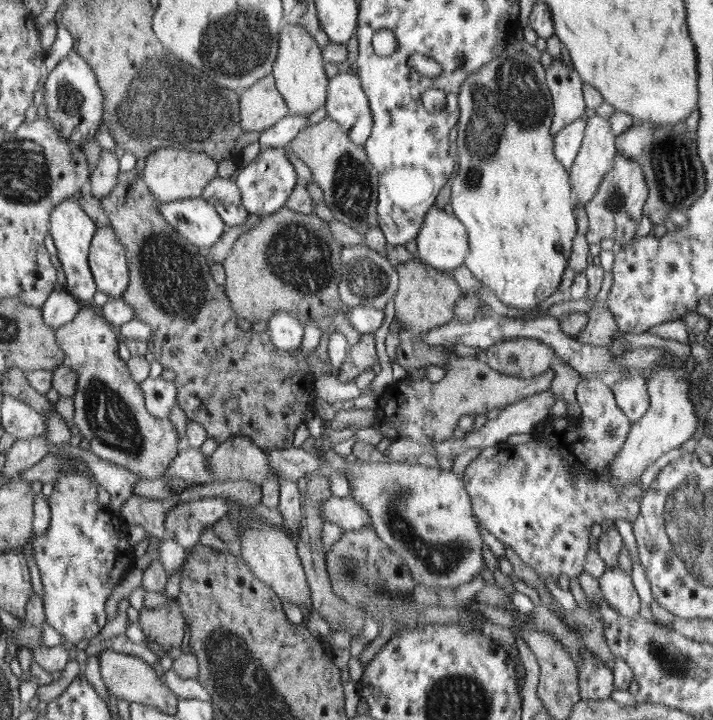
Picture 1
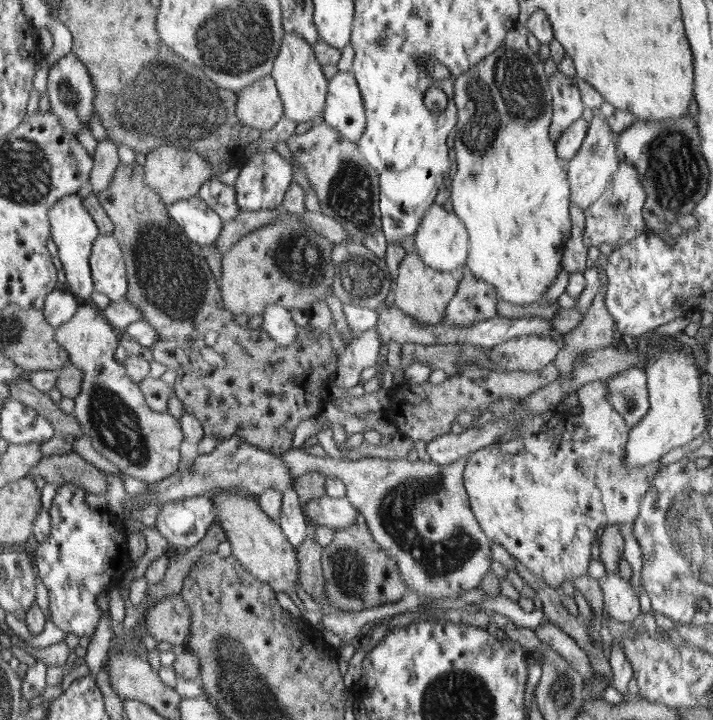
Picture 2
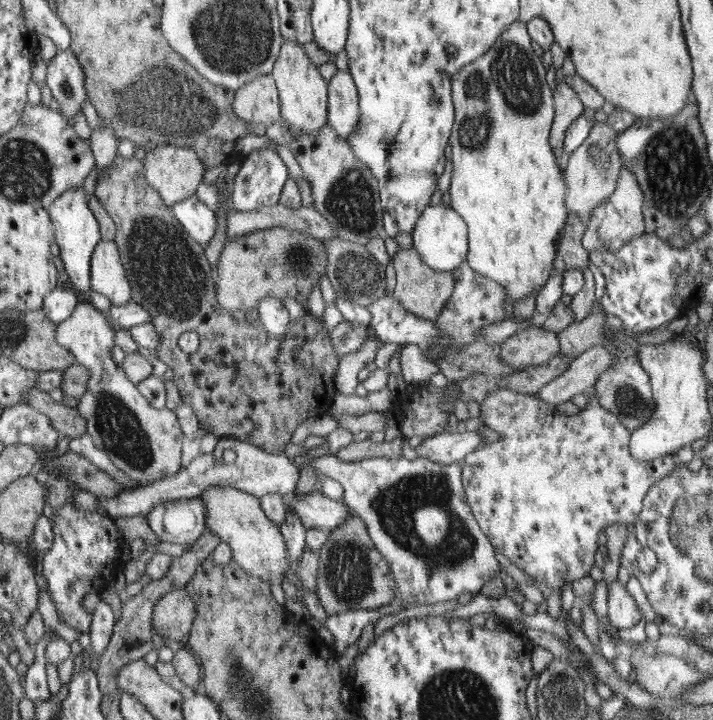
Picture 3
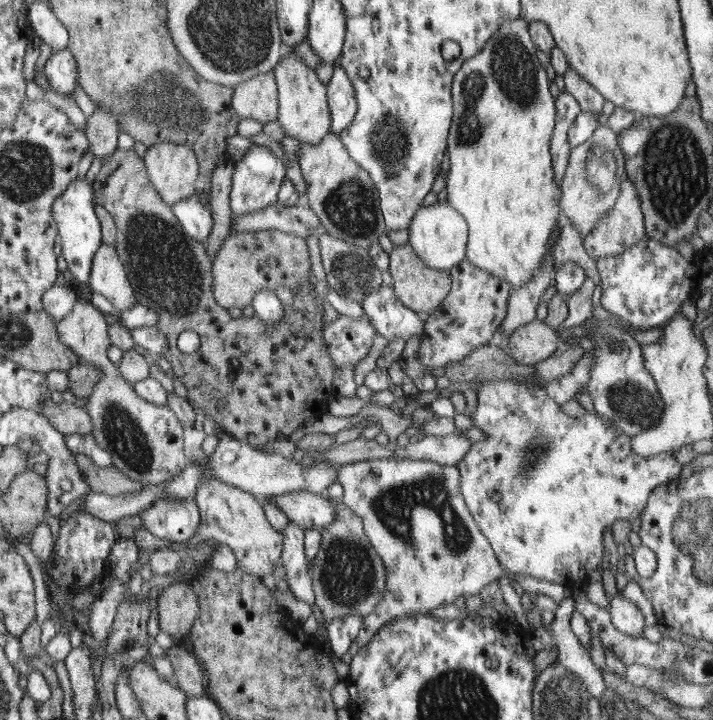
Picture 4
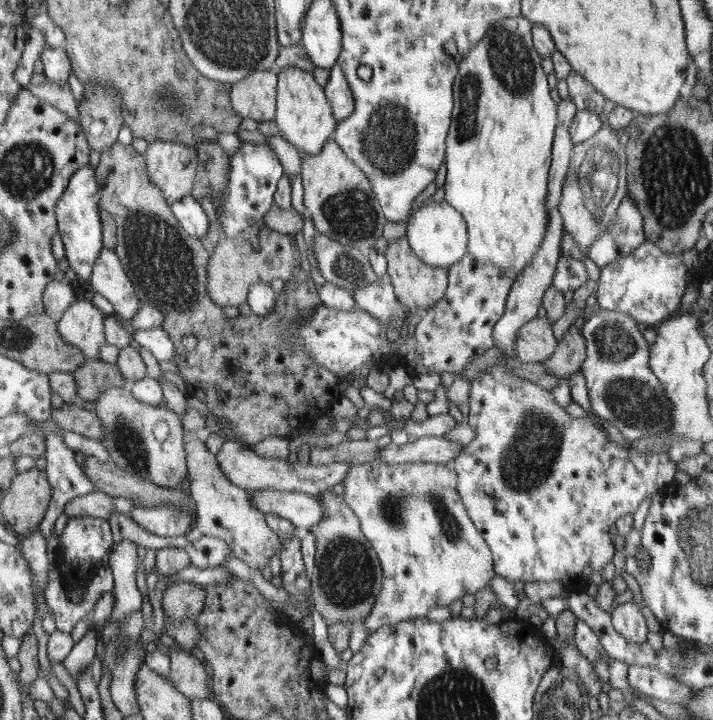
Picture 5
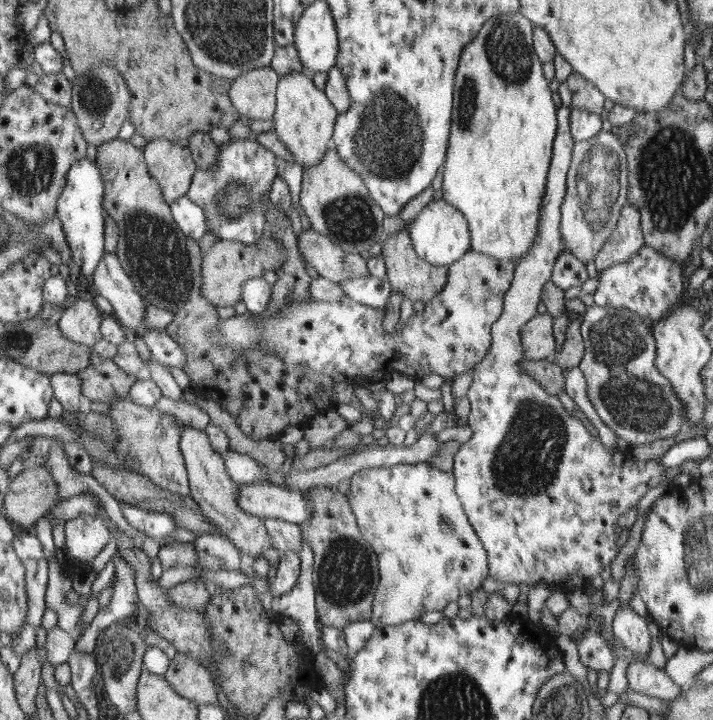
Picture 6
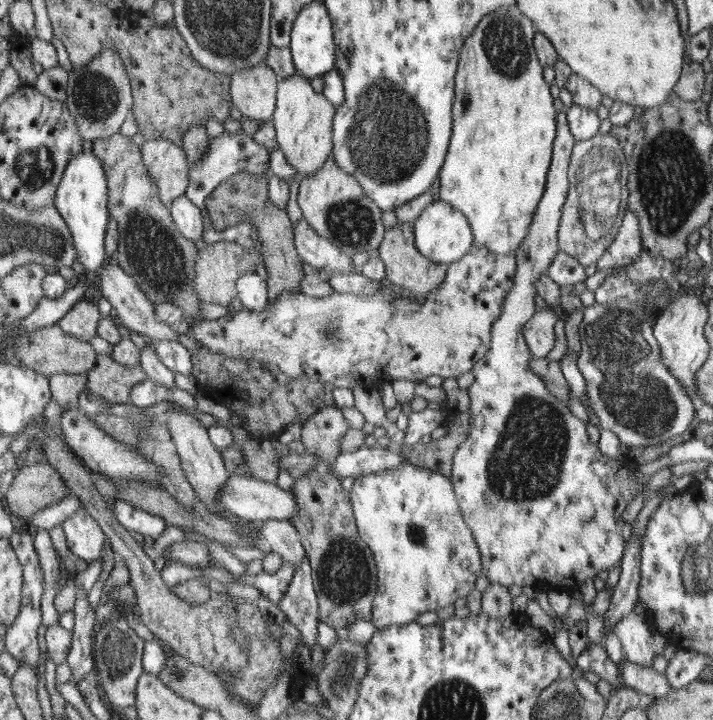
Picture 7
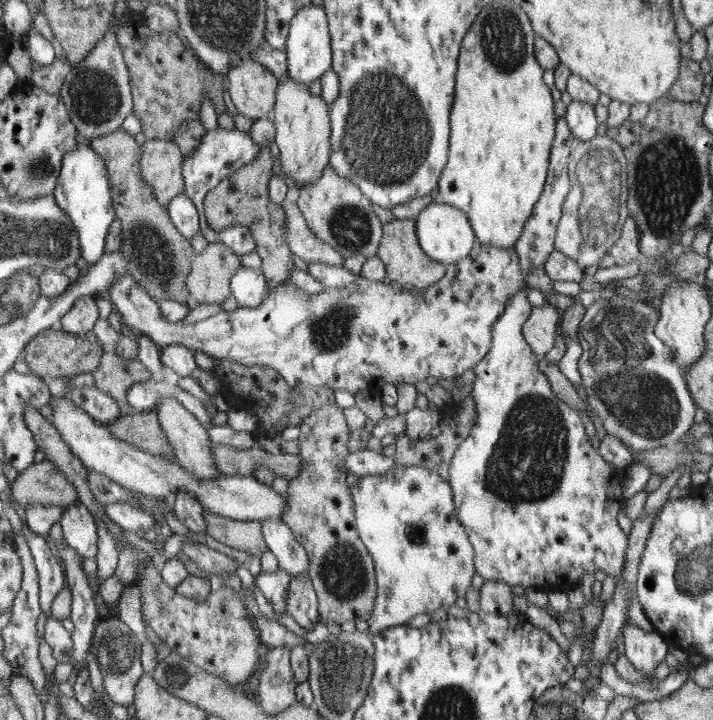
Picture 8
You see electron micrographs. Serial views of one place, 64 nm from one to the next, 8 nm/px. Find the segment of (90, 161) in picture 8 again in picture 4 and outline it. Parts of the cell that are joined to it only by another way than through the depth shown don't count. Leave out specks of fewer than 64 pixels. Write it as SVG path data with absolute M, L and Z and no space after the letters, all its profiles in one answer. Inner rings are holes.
M85 176L75 180L70 187L55 200L54 217L59 229L62 256L67 268L73 274L73 285L86 282L90 274L90 266L94 266L96 251L103 246L102 224L95 211L95 188Z

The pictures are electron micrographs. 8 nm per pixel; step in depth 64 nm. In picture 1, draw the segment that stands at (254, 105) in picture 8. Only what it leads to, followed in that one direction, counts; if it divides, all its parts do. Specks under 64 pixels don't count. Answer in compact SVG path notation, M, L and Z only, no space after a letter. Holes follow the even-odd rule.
M272 73L260 78L258 82L239 94L239 101L239 116L245 131L262 133L288 115L287 102L279 92Z

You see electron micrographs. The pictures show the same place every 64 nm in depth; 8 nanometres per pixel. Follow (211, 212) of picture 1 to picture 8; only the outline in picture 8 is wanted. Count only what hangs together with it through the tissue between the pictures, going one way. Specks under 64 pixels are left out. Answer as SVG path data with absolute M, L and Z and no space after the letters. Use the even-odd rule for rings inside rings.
M180 194L166 207L176 228L188 239L202 230L203 219L199 216L199 210L191 197Z

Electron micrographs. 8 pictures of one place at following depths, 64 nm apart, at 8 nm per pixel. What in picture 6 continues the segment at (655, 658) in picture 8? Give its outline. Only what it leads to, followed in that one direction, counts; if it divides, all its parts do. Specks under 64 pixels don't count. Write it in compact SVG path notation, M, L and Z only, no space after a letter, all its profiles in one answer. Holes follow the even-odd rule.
M630 606L617 610L612 622L613 634L622 640L634 657L649 656L651 640L646 618L638 615Z

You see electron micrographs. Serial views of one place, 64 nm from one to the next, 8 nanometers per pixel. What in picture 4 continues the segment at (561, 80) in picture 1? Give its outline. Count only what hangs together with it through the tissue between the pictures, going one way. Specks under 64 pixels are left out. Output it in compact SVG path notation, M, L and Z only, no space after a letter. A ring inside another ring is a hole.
M560 90L555 100L556 124L554 126L550 150L552 156L553 180L556 185L563 182L568 160L570 158L570 143L568 143L568 130L574 119L580 113L578 101L566 90Z

